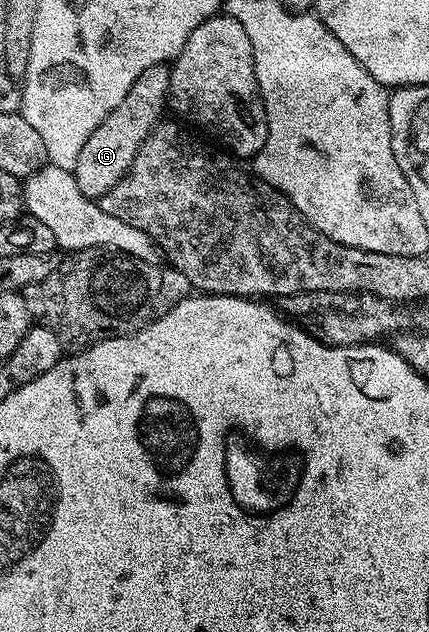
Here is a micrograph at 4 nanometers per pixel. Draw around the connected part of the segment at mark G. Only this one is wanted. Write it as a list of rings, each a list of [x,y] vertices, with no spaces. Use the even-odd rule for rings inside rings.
[[[170,65],[145,68],[145,72],[141,72],[141,76],[133,80],[133,88],[125,92],[125,100],[121,100],[121,104],[117,104],[117,108],[113,108],[113,112],[109,112],[109,116],[105,116],[105,120],[101,120],[97,128],[93,128],[93,136],[85,140],[81,156],[77,156],[73,173],[77,180],[77,188],[81,188],[83,195],[102,200],[109,188],[113,188],[117,180],[125,177],[133,160],[137,160],[141,152],[141,144],[145,144],[149,132],[164,117],[163,109],[168,109],[170,96]]]

